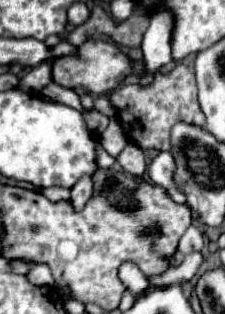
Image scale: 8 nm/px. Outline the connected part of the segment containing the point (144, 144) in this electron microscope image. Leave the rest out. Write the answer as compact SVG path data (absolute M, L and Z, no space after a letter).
M177 64L171 74L157 74L153 86L141 88L137 84L127 84L127 86L119 86L115 92L109 94L111 104L119 110L119 118L121 124L125 128L125 132L129 134L129 140L135 142L137 146L141 146L143 150L153 148L153 150L169 150L171 148L171 128L177 122L187 122L193 126L203 126L205 124L205 116L199 108L197 102L197 86L195 86L195 74L185 66L185 64Z

